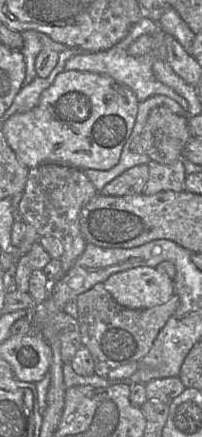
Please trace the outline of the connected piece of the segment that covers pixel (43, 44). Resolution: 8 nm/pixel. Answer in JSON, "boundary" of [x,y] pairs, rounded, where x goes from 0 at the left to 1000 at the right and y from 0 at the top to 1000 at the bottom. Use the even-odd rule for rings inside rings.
{"boundary":[[[168,69],[119,71],[104,80],[119,98],[104,119],[129,146],[129,176],[114,183],[114,199],[124,199],[188,174],[173,160],[173,140],[203,117],[257,114],[297,121],[342,110],[307,98],[257,92],[228,78]]]}

